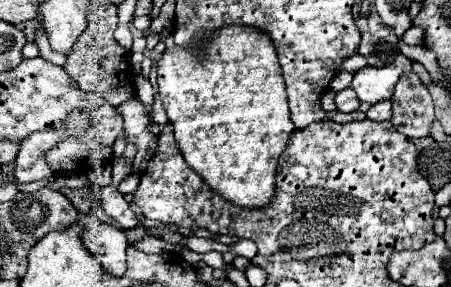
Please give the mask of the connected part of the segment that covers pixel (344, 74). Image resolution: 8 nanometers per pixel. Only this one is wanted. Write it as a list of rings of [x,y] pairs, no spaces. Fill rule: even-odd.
[[[342,70],[338,76],[336,76],[336,80],[332,80],[332,84],[330,84],[330,88],[334,90],[334,92],[340,92],[340,90],[346,90],[346,88],[350,88],[350,82],[352,82],[352,78],[354,78],[354,72],[348,72],[348,70]]]

